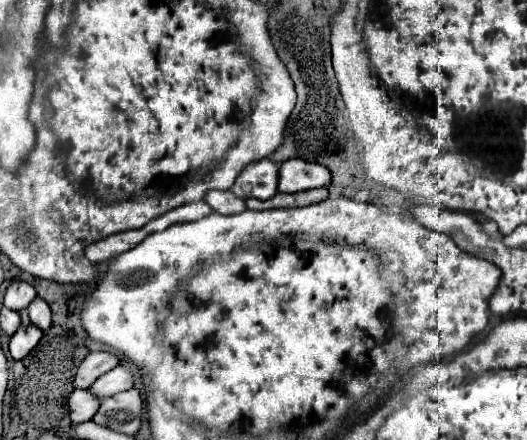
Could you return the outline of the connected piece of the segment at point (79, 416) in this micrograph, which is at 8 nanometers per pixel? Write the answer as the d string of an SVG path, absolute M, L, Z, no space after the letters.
M74 390L68 396L68 410L70 410L70 418L74 424L92 420L98 406L100 406L100 400L96 396L92 398L92 394L88 390Z

